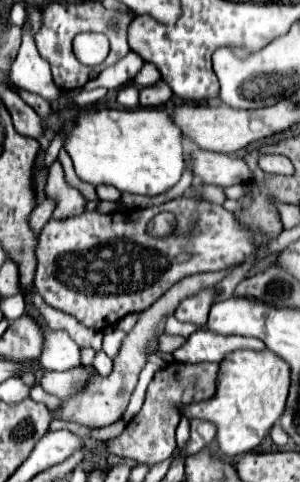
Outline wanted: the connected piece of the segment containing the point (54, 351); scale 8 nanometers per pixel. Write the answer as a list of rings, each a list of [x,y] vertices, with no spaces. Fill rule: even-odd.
[[[63,330],[47,332],[45,344],[43,344],[43,354],[41,354],[39,362],[41,362],[43,368],[33,374],[35,382],[33,382],[32,388],[41,384],[41,378],[43,378],[45,372],[71,370],[71,368],[81,366],[81,362],[79,362],[79,346]]]

